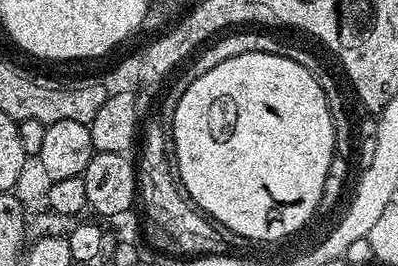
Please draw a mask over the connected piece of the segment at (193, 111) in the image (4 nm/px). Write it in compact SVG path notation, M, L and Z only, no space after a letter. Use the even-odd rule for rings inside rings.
M243 53L234 55L234 59L226 59L226 63L218 63L218 67L210 67L206 75L198 75L198 79L191 81L174 103L170 113L170 128L172 130L172 142L176 145L177 167L180 184L188 193L188 198L205 213L209 213L218 223L226 223L230 231L238 235L246 235L254 243L280 243L291 233L296 233L316 213L316 208L321 208L324 195L324 184L330 171L330 163L336 153L336 136L332 126L332 116L326 103L326 95L322 87L318 87L318 77L302 63L294 63L294 59L282 55L270 55L269 53Z

